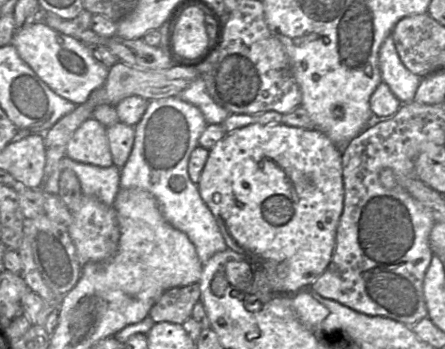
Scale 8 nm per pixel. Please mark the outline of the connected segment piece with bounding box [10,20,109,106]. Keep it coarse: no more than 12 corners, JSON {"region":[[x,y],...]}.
{"region":[[42,20],[10,43],[52,91],[77,106],[109,69]]}

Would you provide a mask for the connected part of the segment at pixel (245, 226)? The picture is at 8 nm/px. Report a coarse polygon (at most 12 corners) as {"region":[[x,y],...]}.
{"region":[[252,124],[209,149],[197,188],[251,294],[329,265],[341,150]]}

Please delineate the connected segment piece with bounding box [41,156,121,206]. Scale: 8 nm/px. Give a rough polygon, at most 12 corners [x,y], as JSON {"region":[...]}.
{"region":[[63,157],[41,189],[58,194],[60,174],[75,172],[84,195],[112,206],[120,169]]}

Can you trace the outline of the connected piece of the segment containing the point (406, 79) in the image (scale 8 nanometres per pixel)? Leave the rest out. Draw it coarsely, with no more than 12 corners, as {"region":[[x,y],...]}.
{"region":[[392,35],[380,47],[382,82],[402,104],[422,78],[401,62]]}

